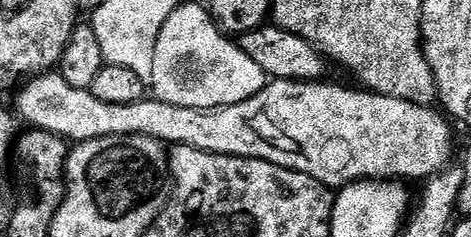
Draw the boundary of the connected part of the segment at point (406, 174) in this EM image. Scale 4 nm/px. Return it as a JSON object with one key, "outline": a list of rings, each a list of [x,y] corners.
{"outline":[[[61,73],[34,76],[22,84],[17,114],[24,124],[32,128],[60,135],[72,144],[90,139],[121,137],[122,135],[144,135],[153,137],[164,145],[192,147],[205,153],[249,157],[305,173],[326,187],[338,189],[363,179],[390,179],[426,181],[433,175],[452,166],[455,155],[455,131],[452,120],[434,106],[422,107],[397,97],[375,95],[366,89],[334,87],[331,81],[298,83],[277,79],[268,82],[249,101],[237,105],[225,105],[217,109],[189,109],[181,105],[169,105],[165,101],[148,97],[133,105],[105,105],[97,101],[89,89],[77,89],[65,81]]]}

